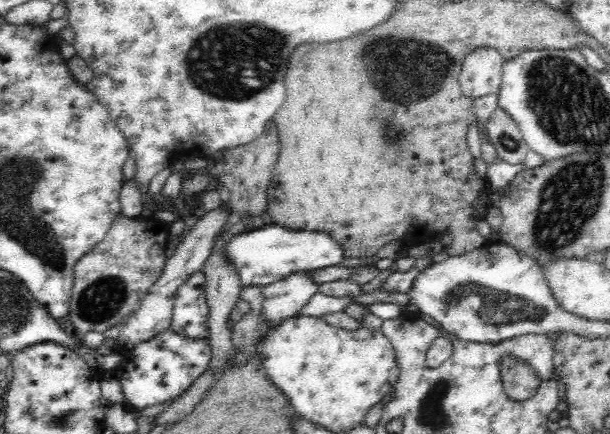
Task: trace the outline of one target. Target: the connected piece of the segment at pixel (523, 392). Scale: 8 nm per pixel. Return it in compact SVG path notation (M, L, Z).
M515 356L502 360L501 380L505 393L515 401L526 400L536 393L538 378L532 368Z

